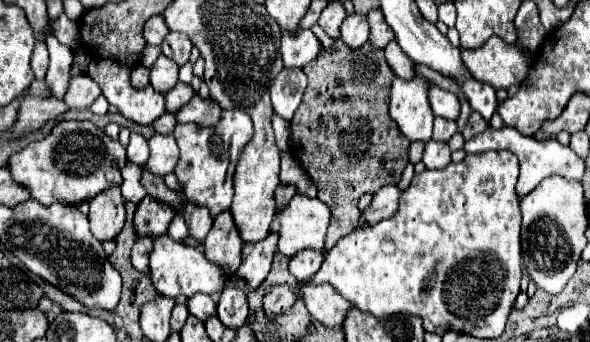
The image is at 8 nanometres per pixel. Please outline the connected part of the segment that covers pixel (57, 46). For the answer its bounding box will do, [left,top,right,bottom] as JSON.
[46,37,74,97]

